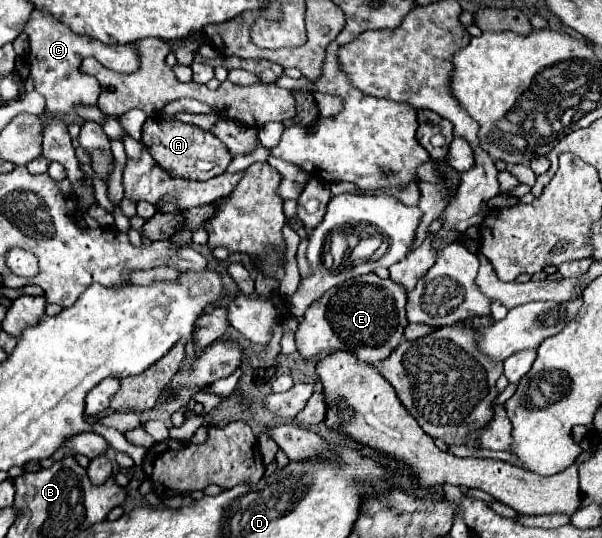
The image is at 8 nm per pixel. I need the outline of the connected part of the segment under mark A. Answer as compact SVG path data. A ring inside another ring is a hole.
M165 114L151 116L145 120L141 142L147 144L153 160L173 178L209 180L213 176L219 176L221 172L225 172L227 164L231 162L231 154L227 152L227 146L217 136L213 136L207 130L201 130L199 126L185 124L173 116L165 116ZM195 160L209 160L215 164L215 168L211 168L209 172L199 172L199 170L195 170Z

